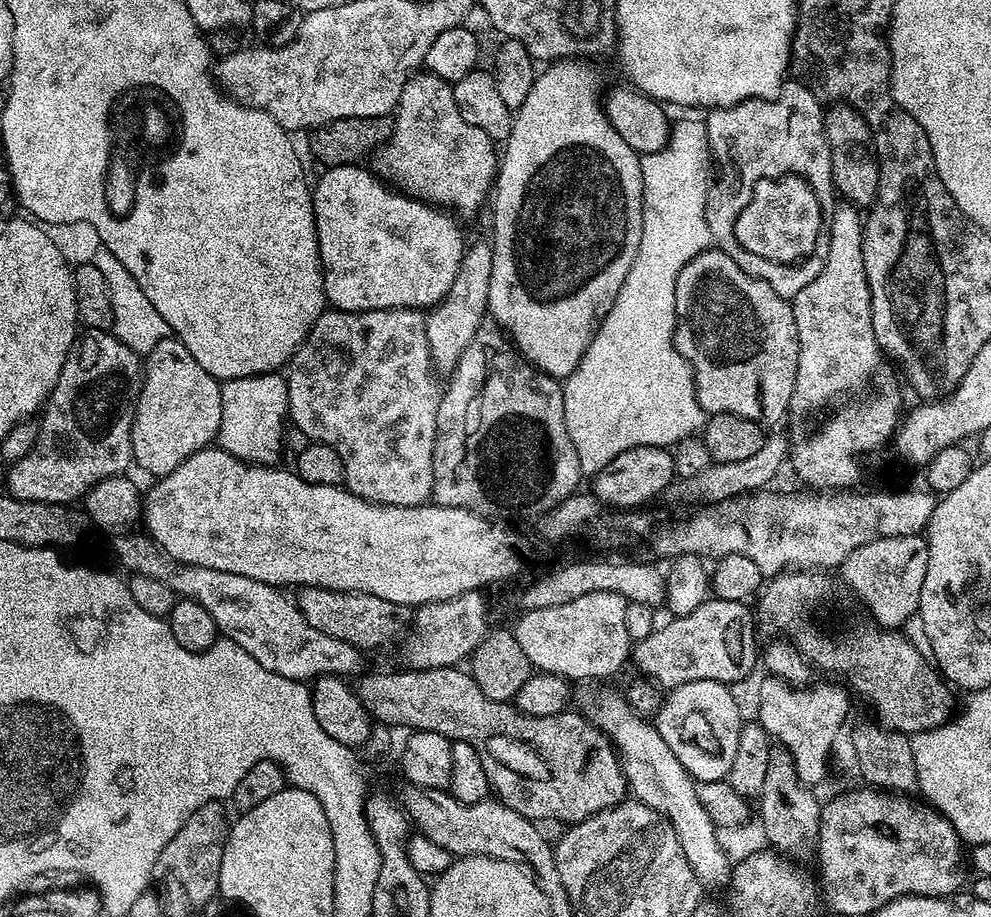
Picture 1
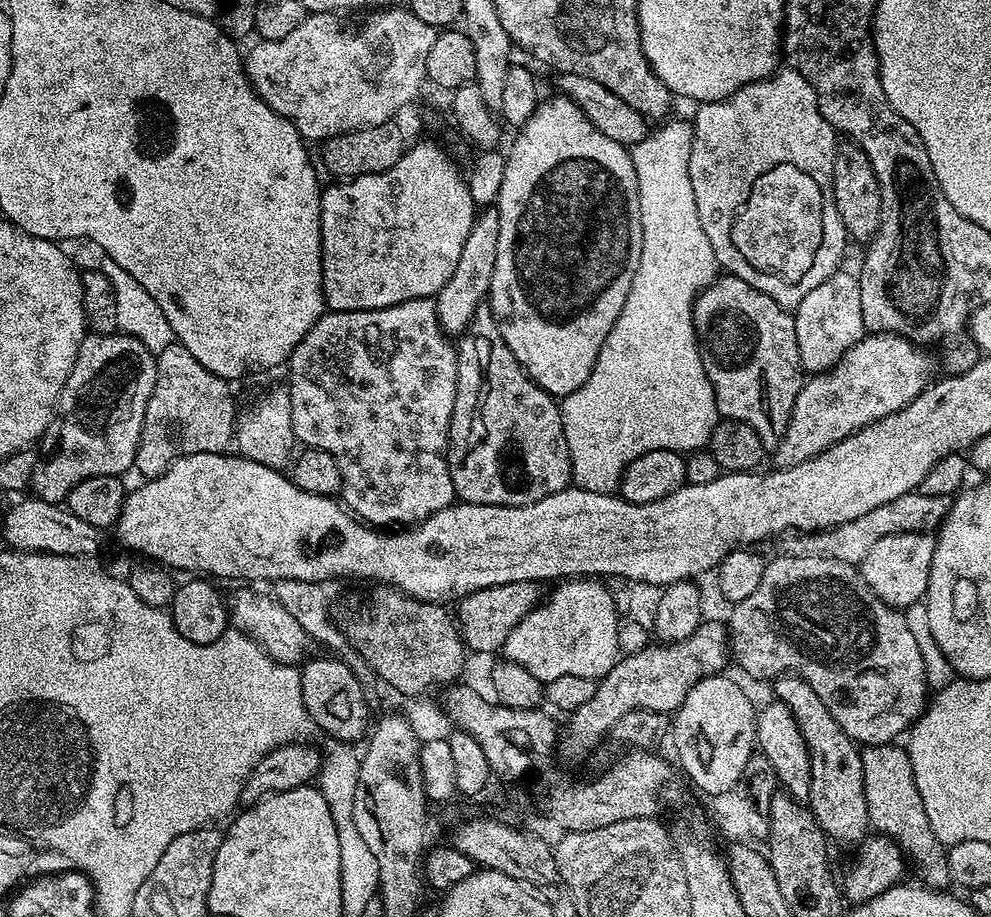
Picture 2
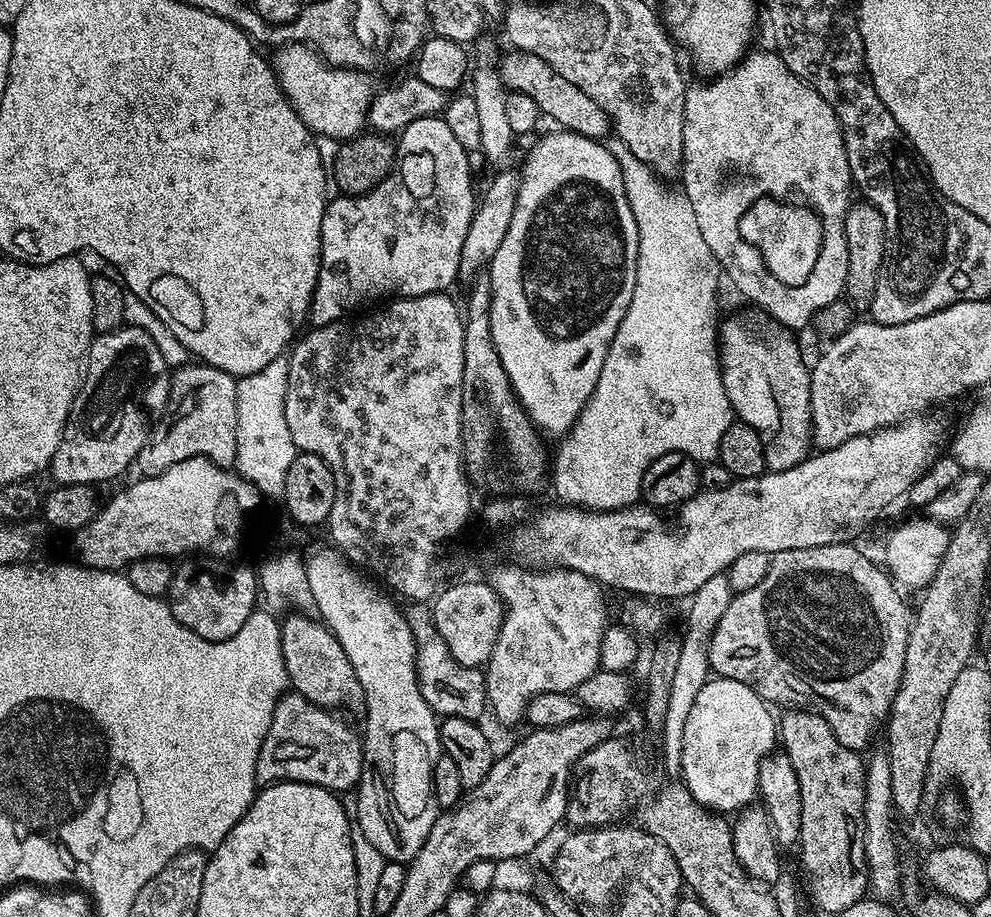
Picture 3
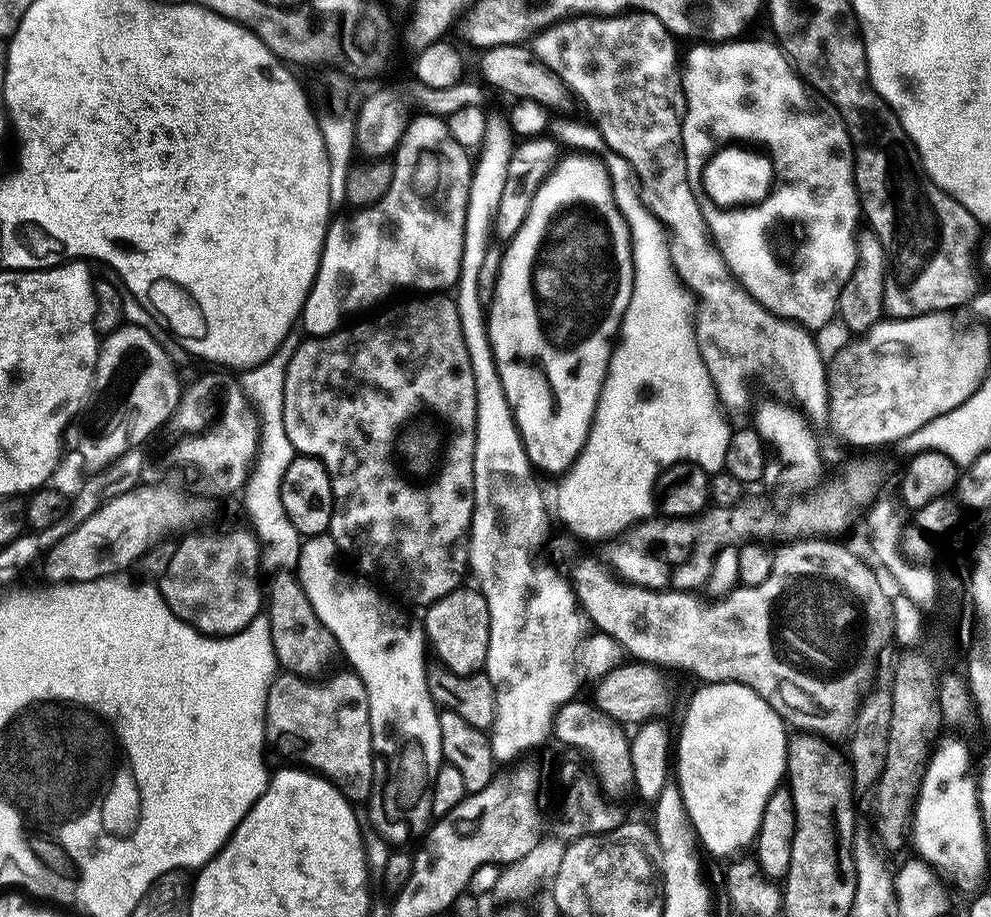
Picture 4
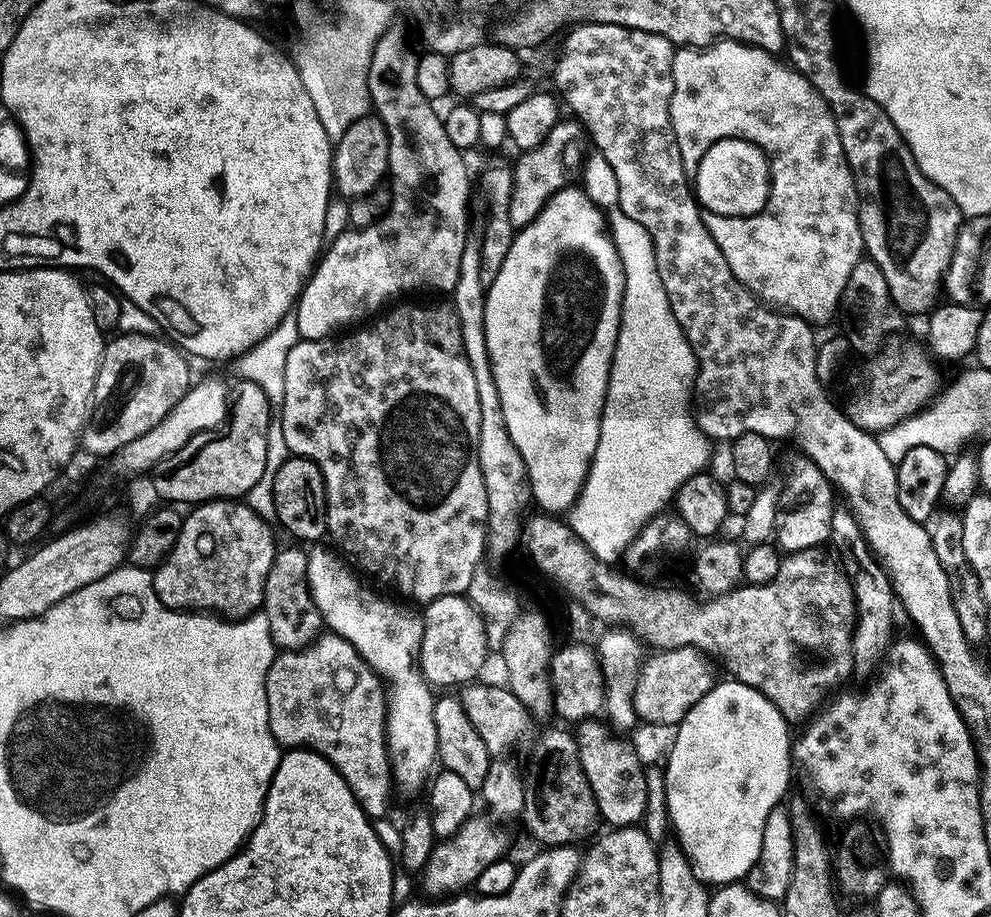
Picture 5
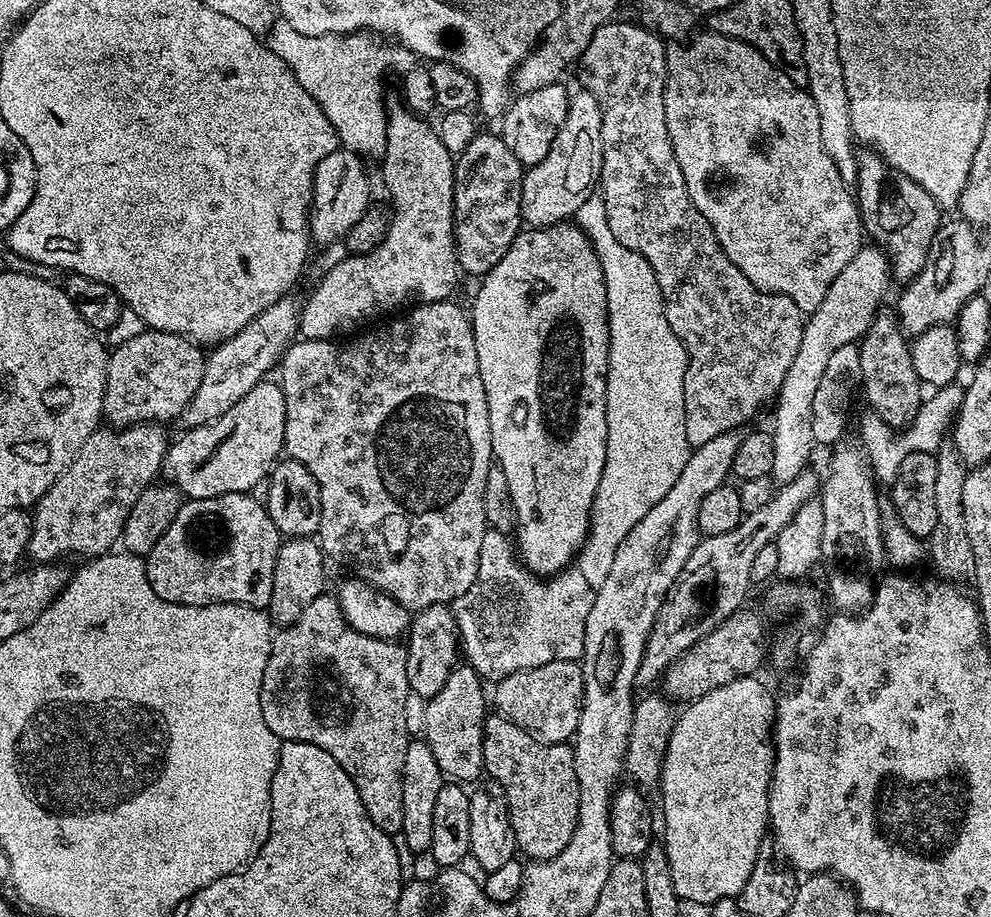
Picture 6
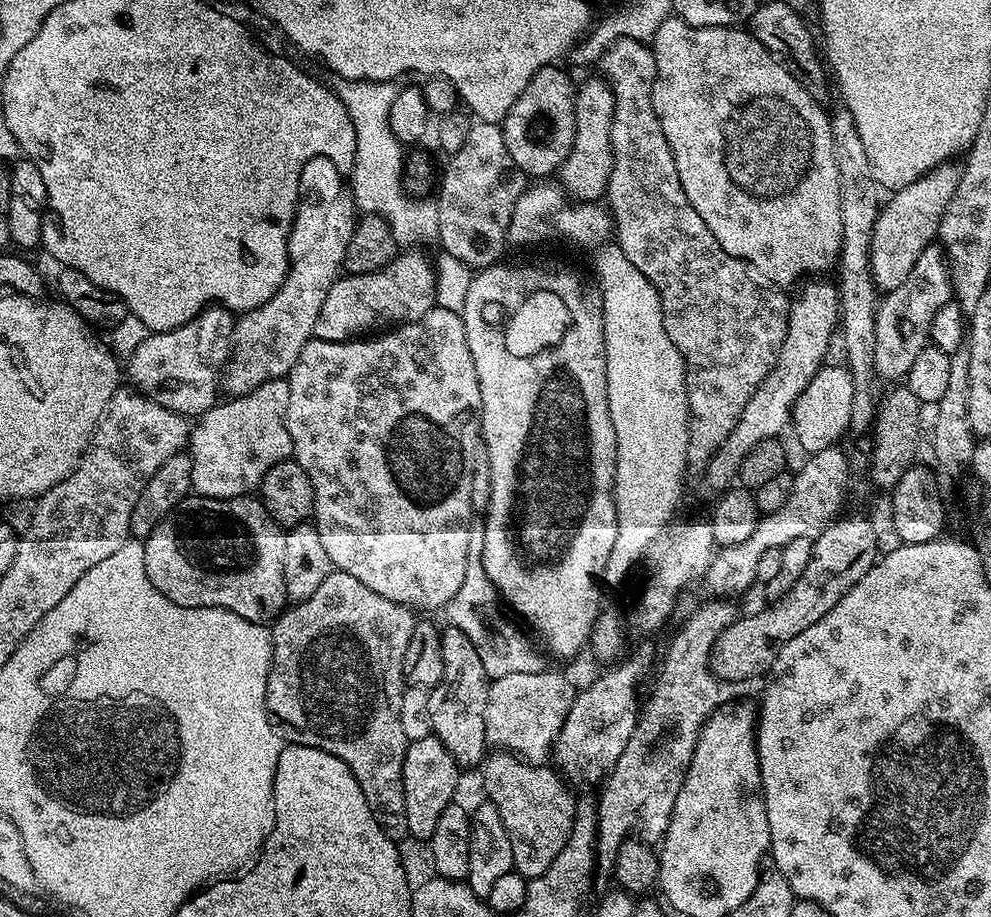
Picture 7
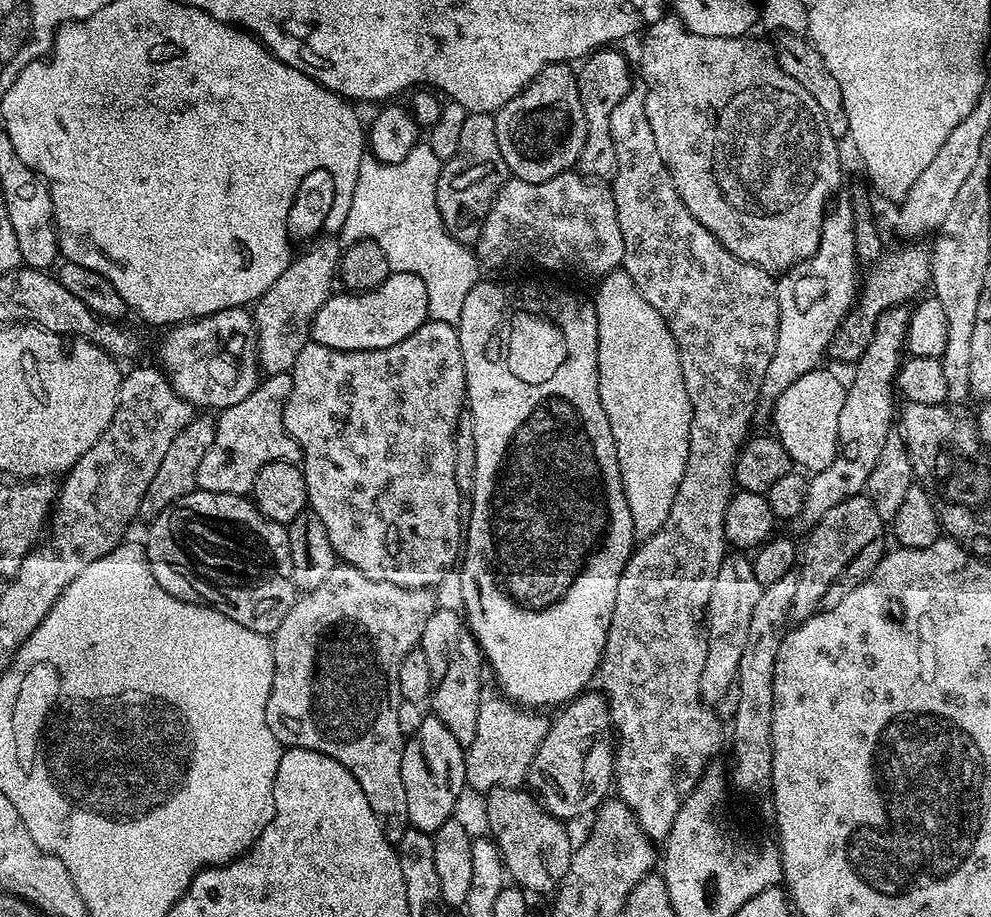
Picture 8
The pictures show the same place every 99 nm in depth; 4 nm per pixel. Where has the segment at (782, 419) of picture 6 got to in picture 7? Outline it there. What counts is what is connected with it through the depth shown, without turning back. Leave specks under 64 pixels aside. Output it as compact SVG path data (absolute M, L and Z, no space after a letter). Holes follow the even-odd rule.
M942 163L922 178L897 189L891 195L893 197L883 203L874 224L870 248L872 278L879 291L887 292L900 286L903 279L910 274L911 267L917 262L922 250L933 243L961 174L961 167L957 163Z

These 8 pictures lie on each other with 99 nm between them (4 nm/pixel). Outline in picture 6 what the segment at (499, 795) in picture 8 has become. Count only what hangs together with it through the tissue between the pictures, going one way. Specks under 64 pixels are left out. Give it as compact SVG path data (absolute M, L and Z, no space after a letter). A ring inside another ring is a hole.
M492 714L484 722L484 770L491 779L501 784L501 788L505 792L505 800L508 803L509 822L516 835L517 849L521 853L525 852L529 856L527 859L532 862L549 860L558 854L562 854L562 850L566 850L566 842L570 842L570 838L574 838L574 826L578 822L578 774L574 774L574 754L572 753L571 743L545 744L544 741L531 736L522 726L510 722L508 717Z

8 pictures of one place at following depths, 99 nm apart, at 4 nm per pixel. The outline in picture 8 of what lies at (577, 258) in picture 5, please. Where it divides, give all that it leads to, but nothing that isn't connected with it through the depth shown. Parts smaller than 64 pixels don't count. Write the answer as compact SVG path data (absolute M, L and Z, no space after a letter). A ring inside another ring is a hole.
M481 279L466 294L466 303L462 305L462 318L455 325L458 334L458 342L462 346L462 358L464 359L464 373L466 374L466 408L470 413L473 424L473 438L477 446L477 466L474 470L474 486L470 495L473 502L473 513L470 514L470 526L466 531L466 539L462 544L462 563L458 573L462 584L462 615L468 621L468 628L474 634L474 638L480 643L483 659L492 667L496 680L507 699L521 705L529 706L536 710L548 710L551 704L563 706L570 700L576 699L581 692L593 683L600 667L600 659L606 646L606 638L610 630L610 618L614 618L614 598L618 594L618 578L622 578L622 570L626 570L626 562L632 556L638 544L638 537L634 530L634 522L630 518L630 506L626 502L626 494L622 486L622 474L618 466L618 450L614 446L614 434L610 434L610 418L606 418L606 410L602 410L602 398L598 394L598 314L595 303L591 299L583 300L580 296L571 296L568 292L543 292L540 288L531 288L524 284L521 288L515 288L512 284L499 284L496 280Z

